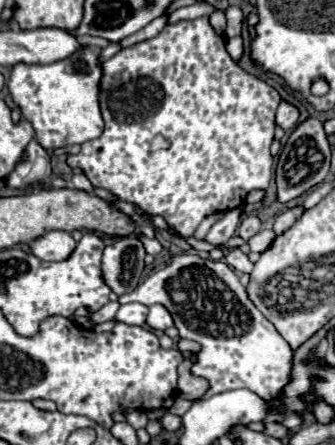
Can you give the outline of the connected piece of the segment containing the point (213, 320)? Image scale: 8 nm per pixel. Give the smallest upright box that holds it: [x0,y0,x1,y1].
[119,253,293,403]

